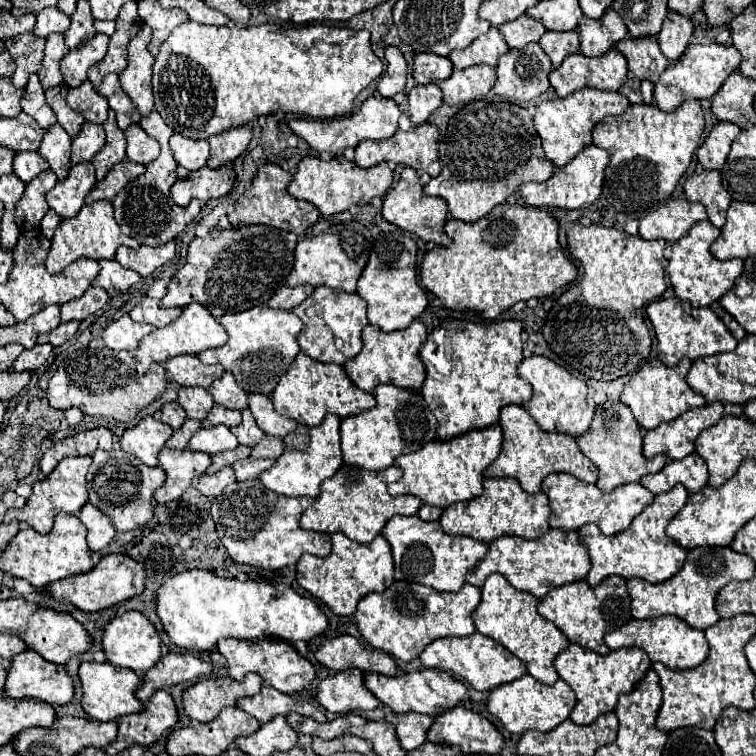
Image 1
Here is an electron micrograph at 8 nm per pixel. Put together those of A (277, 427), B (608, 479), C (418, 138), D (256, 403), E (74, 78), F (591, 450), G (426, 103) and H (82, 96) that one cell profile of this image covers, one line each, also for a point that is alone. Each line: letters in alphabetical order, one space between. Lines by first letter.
A D
B F
C
E
G
H

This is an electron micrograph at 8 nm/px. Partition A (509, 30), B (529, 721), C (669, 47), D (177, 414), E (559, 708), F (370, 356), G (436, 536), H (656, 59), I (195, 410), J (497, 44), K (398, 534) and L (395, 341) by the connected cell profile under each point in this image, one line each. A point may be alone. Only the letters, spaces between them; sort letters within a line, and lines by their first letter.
A
B E
C
D
F L
G K
H
I
J

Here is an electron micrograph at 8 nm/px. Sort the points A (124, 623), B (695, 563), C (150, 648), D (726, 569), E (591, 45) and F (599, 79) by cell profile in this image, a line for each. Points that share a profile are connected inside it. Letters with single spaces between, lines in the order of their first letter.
A C
B D
E
F

